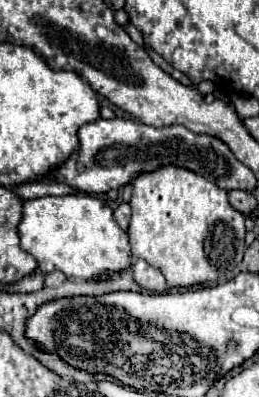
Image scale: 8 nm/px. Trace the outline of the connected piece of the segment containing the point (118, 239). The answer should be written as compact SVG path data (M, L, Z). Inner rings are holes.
M91 195L37 197L23 201L23 215L17 225L21 249L31 253L43 273L63 271L67 277L93 279L99 273L117 275L131 265L129 237L113 219L111 207Z

